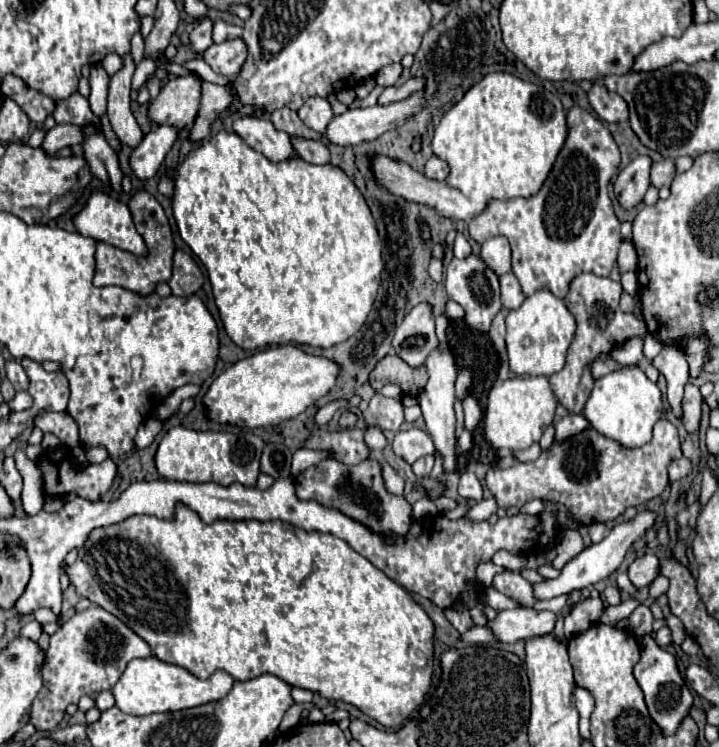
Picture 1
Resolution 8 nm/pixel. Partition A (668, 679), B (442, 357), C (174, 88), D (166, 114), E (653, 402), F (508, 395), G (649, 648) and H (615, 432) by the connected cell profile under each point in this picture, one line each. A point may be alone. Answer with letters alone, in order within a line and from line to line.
A G
B
C D
E H
F

